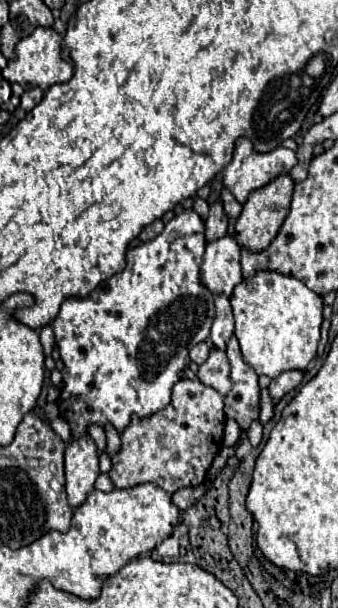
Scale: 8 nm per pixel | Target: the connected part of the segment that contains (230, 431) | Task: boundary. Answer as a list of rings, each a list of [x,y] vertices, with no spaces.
[[[228,419],[225,424],[224,429],[224,446],[230,447],[233,446],[239,439],[241,430],[238,424],[235,421]]]

